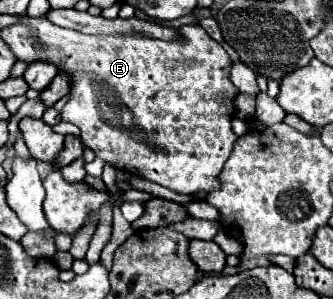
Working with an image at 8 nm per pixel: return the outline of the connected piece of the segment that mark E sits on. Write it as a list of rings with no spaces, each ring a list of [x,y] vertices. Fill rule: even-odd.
[[[183,25],[179,27],[179,35],[181,39],[175,41],[155,41],[155,37],[135,37],[133,33],[127,35],[85,35],[85,33],[77,33],[77,81],[71,81],[71,89],[69,89],[69,101],[61,111],[61,121],[69,121],[73,125],[77,125],[81,129],[81,141],[93,149],[93,153],[101,159],[105,159],[107,163],[111,163],[113,167],[127,171],[131,175],[149,179],[153,183],[159,183],[171,191],[183,193],[183,195],[191,195],[197,191],[205,191],[209,193],[211,189],[215,189],[217,185],[217,175],[221,173],[233,143],[237,139],[237,135],[231,129],[231,119],[235,113],[235,97],[239,95],[239,89],[233,87],[231,79],[229,79],[229,71],[231,71],[231,59],[227,55],[227,51],[223,49],[221,43],[217,43],[215,39],[211,39],[205,29],[201,25]],[[123,111],[131,113],[131,123],[133,127],[125,127],[123,125]]]

